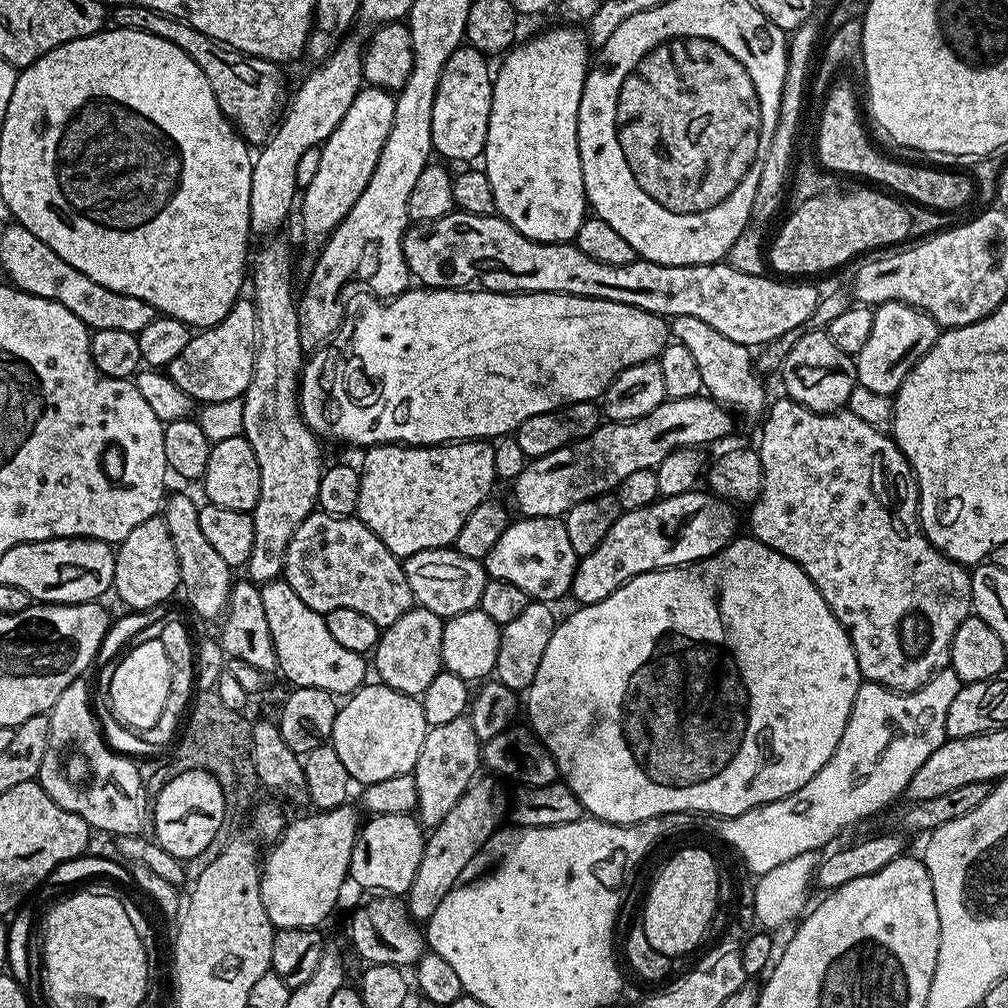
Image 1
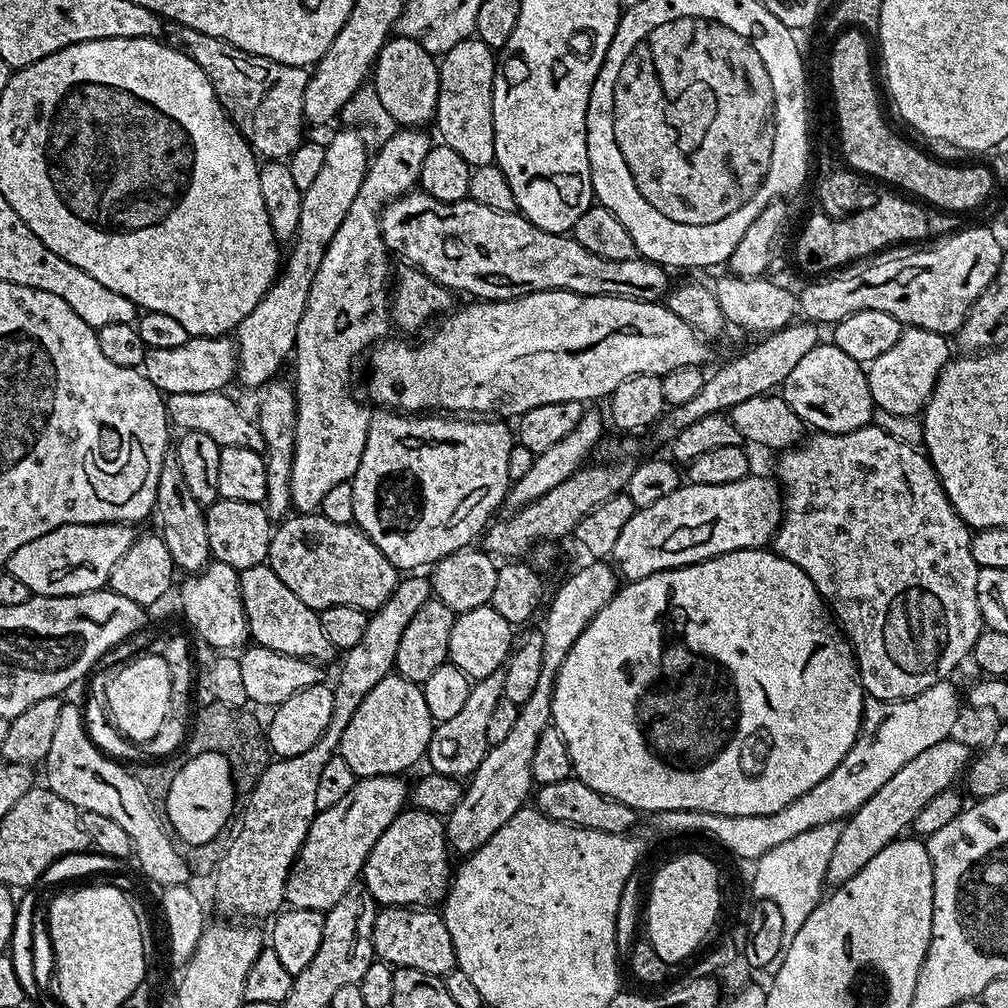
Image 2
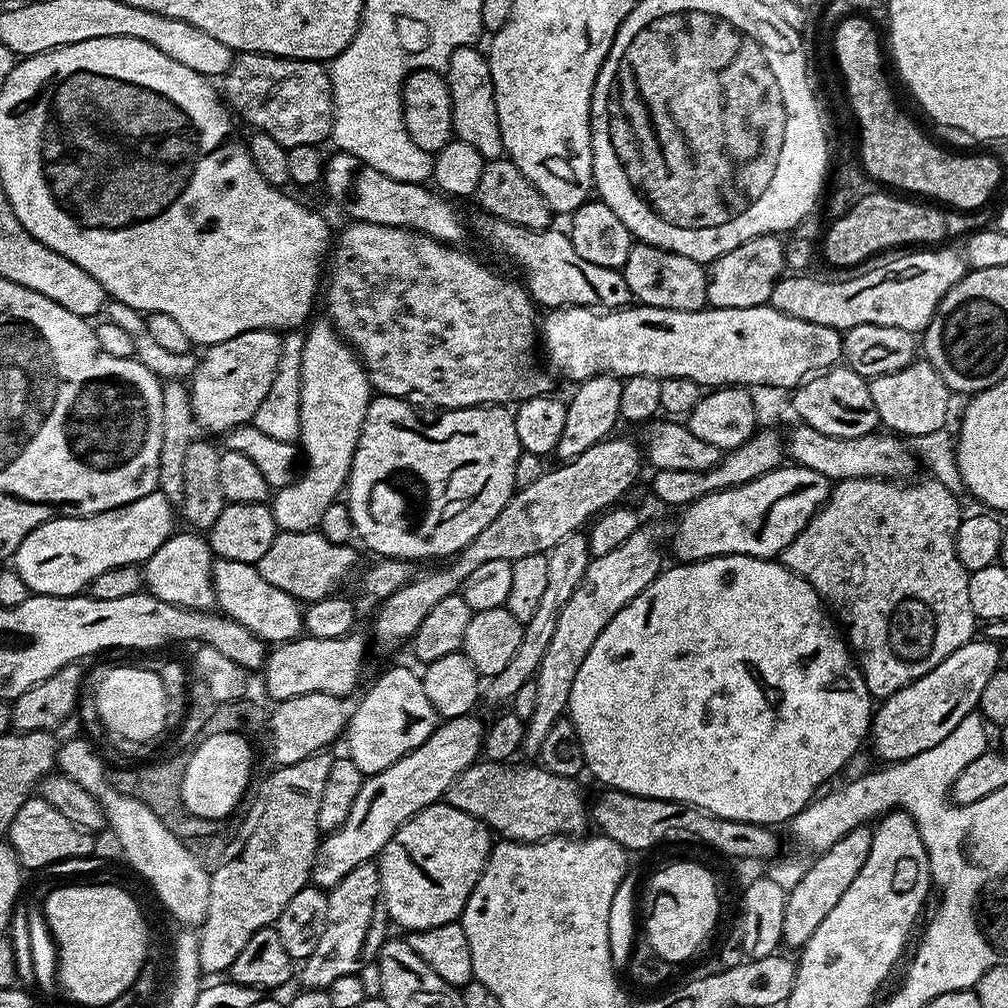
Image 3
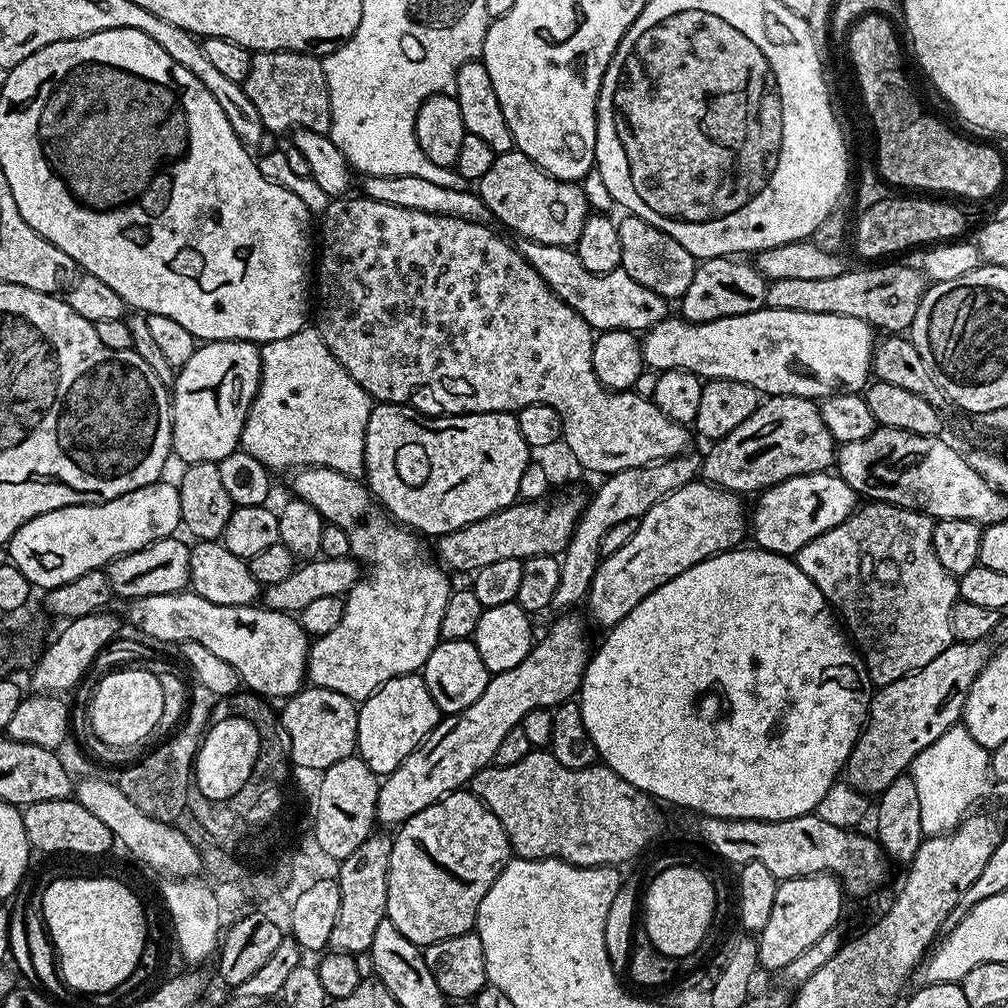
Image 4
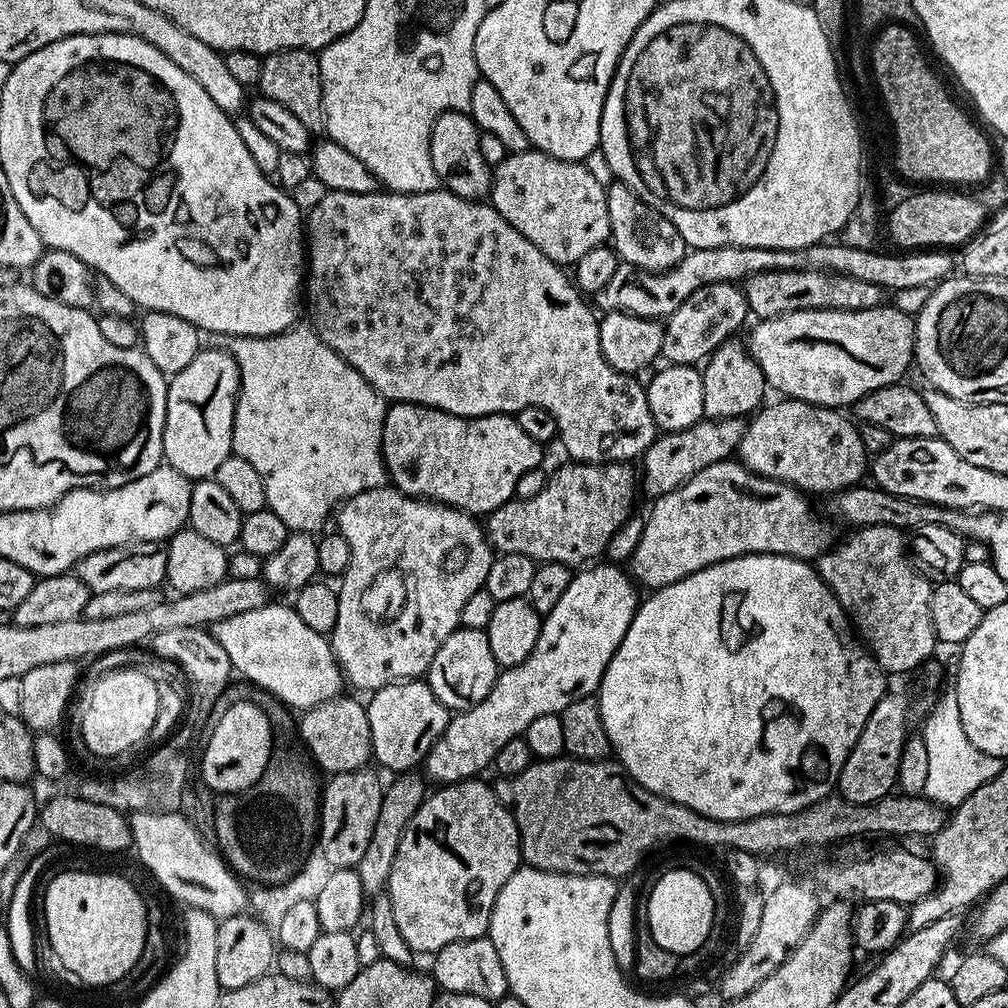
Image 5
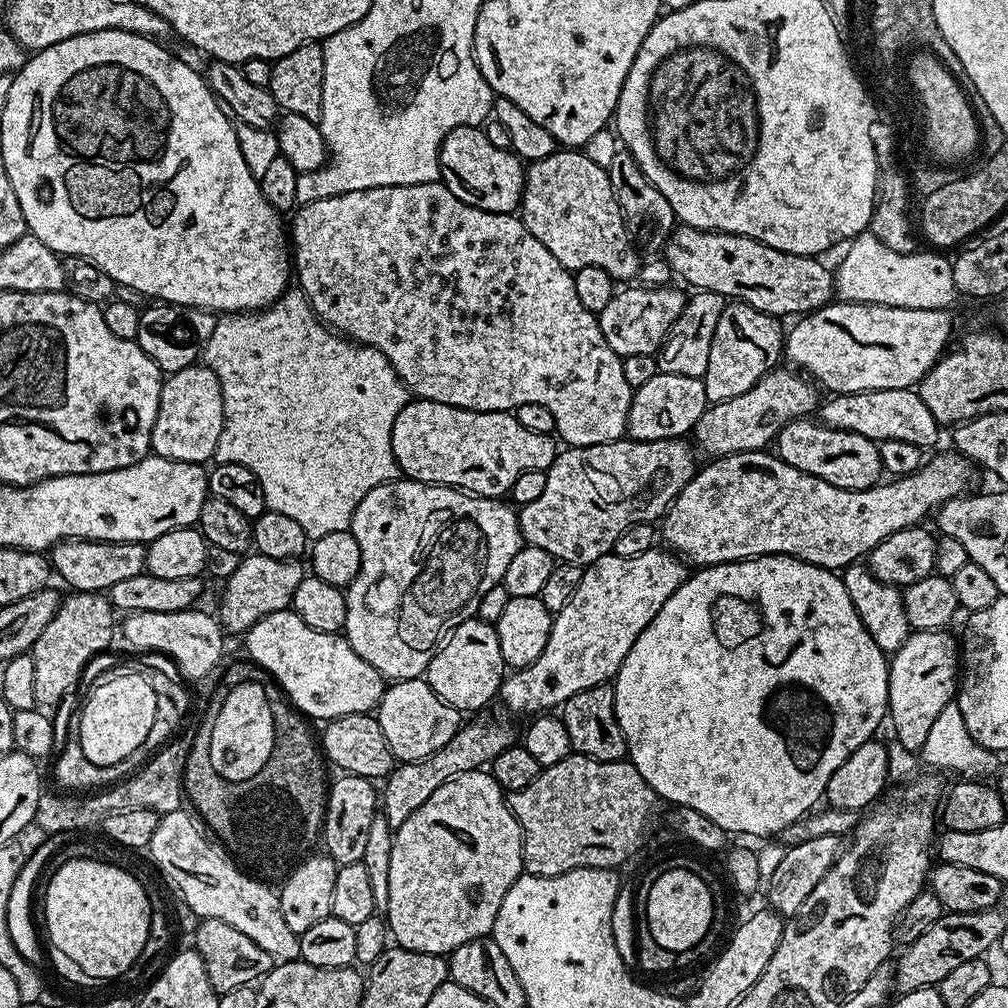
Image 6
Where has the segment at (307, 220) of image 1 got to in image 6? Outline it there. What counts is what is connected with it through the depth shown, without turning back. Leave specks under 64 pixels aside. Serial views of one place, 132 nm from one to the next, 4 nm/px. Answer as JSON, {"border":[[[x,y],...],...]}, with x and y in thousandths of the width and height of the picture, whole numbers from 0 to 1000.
{"border":[[[195,359],[185,367],[170,370],[159,382],[159,398],[157,411],[153,415],[150,447],[161,454],[169,454],[173,458],[192,458],[202,460],[214,451],[216,435],[220,431],[222,408],[220,407],[220,383],[207,365]]]}

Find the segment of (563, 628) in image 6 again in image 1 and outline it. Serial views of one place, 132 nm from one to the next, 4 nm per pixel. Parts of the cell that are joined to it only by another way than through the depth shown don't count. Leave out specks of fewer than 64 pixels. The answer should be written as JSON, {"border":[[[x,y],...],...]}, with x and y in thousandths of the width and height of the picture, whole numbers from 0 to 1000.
{"border":[[[349,800],[328,802],[325,806],[311,805],[311,810],[302,810],[291,817],[289,814],[278,832],[269,838],[270,846],[260,853],[258,886],[260,899],[264,899],[264,907],[271,921],[317,921],[320,913],[332,903],[337,893],[337,884],[341,881],[341,873],[343,877],[346,872],[347,853],[359,820],[359,810],[354,806]]]}

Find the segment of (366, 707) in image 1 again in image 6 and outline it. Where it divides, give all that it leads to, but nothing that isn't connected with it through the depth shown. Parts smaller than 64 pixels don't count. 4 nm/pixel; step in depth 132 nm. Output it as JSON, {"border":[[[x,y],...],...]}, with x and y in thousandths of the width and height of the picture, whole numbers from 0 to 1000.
{"border":[[[414,673],[412,675],[394,675],[386,678],[381,685],[381,690],[377,693],[375,699],[375,713],[379,720],[379,728],[383,728],[383,736],[387,740],[390,751],[394,755],[418,754],[431,744],[438,744],[446,732],[456,723],[458,717],[458,708],[450,700],[446,700],[425,680],[424,674]]]}

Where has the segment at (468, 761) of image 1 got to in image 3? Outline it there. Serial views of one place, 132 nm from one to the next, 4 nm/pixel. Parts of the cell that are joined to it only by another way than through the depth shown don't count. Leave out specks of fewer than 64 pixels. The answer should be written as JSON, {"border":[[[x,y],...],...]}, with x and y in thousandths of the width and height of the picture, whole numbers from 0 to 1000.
{"border":[[[576,527],[563,531],[562,534],[548,544],[543,551],[545,557],[545,576],[541,584],[540,592],[537,594],[537,600],[534,601],[533,608],[530,609],[526,617],[519,620],[519,635],[515,638],[511,651],[506,653],[502,659],[502,664],[496,666],[494,670],[487,672],[480,683],[480,694],[486,698],[503,697],[512,690],[518,681],[524,679],[536,663],[539,649],[550,631],[553,620],[554,609],[558,602],[565,595],[569,585],[576,579],[580,572],[581,565],[584,563],[584,558],[587,553],[584,550],[583,533]]]}

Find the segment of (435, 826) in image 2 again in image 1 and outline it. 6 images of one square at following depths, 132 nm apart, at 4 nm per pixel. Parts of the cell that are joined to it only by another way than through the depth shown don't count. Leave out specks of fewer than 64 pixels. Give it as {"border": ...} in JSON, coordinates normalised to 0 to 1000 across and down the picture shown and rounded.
{"border":[[[379,808],[362,813],[347,853],[345,867],[348,876],[353,876],[357,881],[366,881],[369,887],[400,890],[415,867],[415,859],[419,859],[422,832],[422,822],[412,809]]]}

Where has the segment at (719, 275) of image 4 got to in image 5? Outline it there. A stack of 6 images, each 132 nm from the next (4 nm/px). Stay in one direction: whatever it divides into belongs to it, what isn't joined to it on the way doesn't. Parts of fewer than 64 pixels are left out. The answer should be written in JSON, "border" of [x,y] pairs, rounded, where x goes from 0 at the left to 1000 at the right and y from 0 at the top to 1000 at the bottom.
{"border":[[[708,280],[696,284],[696,288],[688,288],[688,292],[685,292],[685,296],[681,296],[681,300],[677,300],[677,304],[673,304],[673,308],[669,308],[669,312],[662,314],[657,339],[658,356],[664,362],[690,363],[701,358],[712,343],[733,330],[730,328],[743,313],[742,297],[733,281]]]}

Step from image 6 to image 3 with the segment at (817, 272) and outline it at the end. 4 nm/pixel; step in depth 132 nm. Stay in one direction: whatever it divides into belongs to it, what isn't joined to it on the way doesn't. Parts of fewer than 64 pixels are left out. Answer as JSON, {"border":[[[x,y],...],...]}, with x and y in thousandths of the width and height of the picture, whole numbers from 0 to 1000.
{"border":[[[901,248],[898,254],[893,254],[890,258],[881,258],[878,262],[873,262],[870,266],[865,266],[862,270],[857,270],[854,274],[845,274],[842,278],[809,278],[806,272],[779,272],[768,284],[764,304],[776,312],[784,312],[784,315],[796,315],[796,319],[808,319],[812,323],[823,323],[830,327],[840,327],[847,323],[856,321],[866,321],[867,323],[891,323],[891,327],[899,327],[906,331],[916,330],[924,319],[926,312],[929,311],[930,304],[935,300],[935,296],[946,283],[956,275],[958,269],[958,259],[951,249],[948,250],[929,250],[933,248]]]}

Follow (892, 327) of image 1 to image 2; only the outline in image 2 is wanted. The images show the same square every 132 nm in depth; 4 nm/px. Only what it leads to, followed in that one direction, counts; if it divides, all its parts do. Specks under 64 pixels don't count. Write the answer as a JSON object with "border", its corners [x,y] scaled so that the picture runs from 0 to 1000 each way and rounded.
{"border":[[[898,324],[892,335],[871,355],[860,362],[861,382],[865,400],[870,406],[883,411],[912,414],[917,408],[917,400],[933,374],[933,368],[940,361],[941,334],[915,327]]]}

